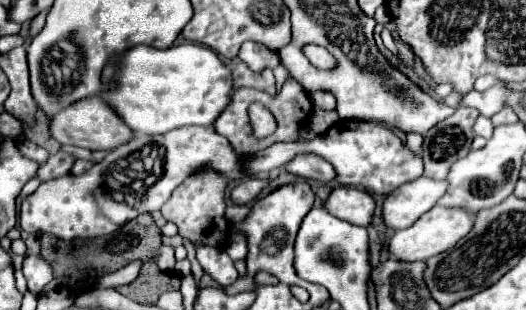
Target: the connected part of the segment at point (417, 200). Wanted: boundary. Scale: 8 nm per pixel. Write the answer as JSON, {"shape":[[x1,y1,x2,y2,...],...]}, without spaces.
{"shape":[[417,178,413,182,401,184,395,192,391,192,383,204,385,224,393,230,407,228,427,210,431,210,439,198,447,192,447,180,433,178]]}

